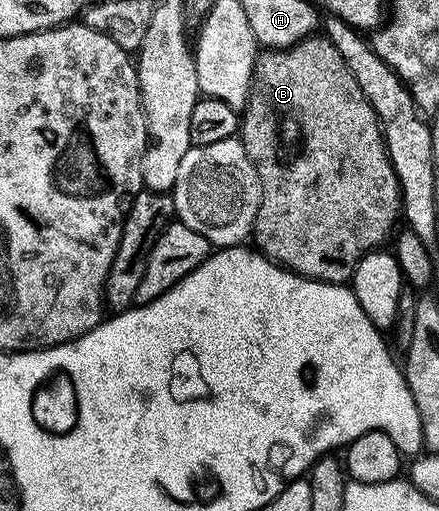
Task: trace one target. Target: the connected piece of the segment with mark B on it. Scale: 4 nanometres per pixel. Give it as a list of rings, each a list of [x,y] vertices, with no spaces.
[[[314,35],[305,41],[300,41],[291,49],[265,51],[258,56],[257,66],[253,68],[253,90],[249,96],[249,103],[243,110],[239,137],[244,141],[247,155],[251,163],[255,163],[261,180],[261,206],[253,228],[252,240],[257,241],[256,248],[264,253],[273,264],[314,281],[325,281],[328,285],[348,286],[353,280],[353,274],[356,273],[359,262],[369,253],[378,252],[382,247],[388,246],[385,244],[388,241],[390,244],[391,238],[398,232],[397,221],[399,225],[403,217],[401,184],[389,158],[385,137],[381,133],[381,124],[367,95],[363,95],[363,87],[359,87],[355,75],[351,75],[351,67],[347,67],[343,55],[339,55],[339,51],[329,42],[328,37]]]

